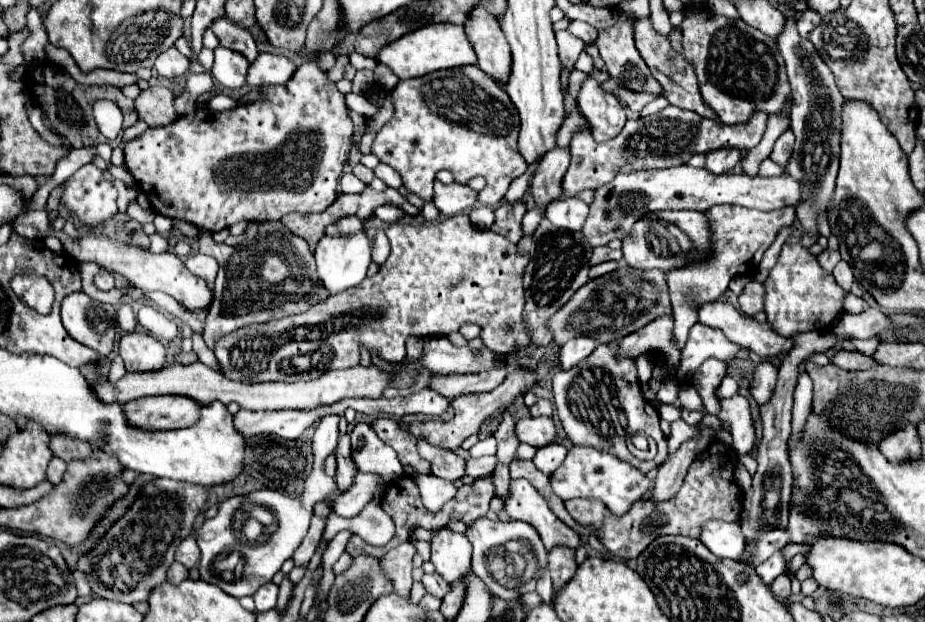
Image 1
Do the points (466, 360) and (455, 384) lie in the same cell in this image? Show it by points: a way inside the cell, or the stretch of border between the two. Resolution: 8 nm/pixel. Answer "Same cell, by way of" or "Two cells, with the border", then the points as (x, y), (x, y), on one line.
Two cells, with the border (435, 377), (440, 375), (451, 375), (458, 373), (480, 373), (484, 372), (485, 370), (492, 369), (492, 367), (496, 363), (496, 353)

